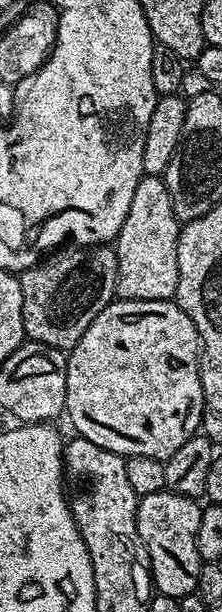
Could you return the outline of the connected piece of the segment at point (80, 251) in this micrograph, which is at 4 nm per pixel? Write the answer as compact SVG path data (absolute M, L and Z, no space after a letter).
M113 245L87 246L85 248L58 248L49 255L47 260L39 261L36 266L29 266L21 271L22 295L24 296L24 328L26 338L39 342L42 346L51 346L63 352L74 349L75 344L84 336L88 324L100 316L100 312L115 301L118 288L118 251Z

